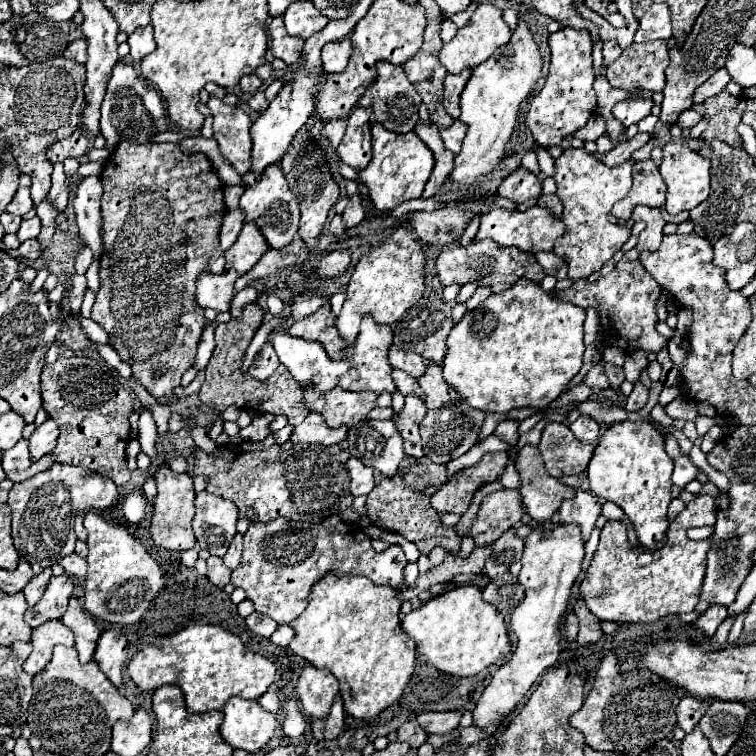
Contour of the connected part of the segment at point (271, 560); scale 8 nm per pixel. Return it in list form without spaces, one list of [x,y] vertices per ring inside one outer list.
[[[331,515],[319,525],[295,523],[283,517],[269,523],[253,523],[245,533],[243,547],[243,559],[233,571],[231,583],[245,589],[255,609],[279,625],[287,625],[303,613],[313,583],[331,571],[365,575],[375,585],[395,587],[403,583],[403,567],[407,565],[401,545],[389,545],[385,551],[375,553],[369,535],[357,523],[345,523],[339,515]]]

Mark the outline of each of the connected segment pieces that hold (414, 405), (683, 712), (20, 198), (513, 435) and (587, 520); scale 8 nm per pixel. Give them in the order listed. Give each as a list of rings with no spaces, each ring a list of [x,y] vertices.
[[[407,397],[405,399],[405,407],[401,411],[401,415],[395,419],[395,425],[401,433],[401,437],[405,439],[405,453],[411,457],[423,457],[423,445],[421,445],[421,437],[419,437],[419,423],[423,421],[427,413],[427,407],[423,401],[419,401],[419,397]]]
[[[683,697],[679,707],[677,707],[677,725],[685,731],[685,733],[691,733],[699,719],[703,717],[703,713],[709,709],[709,701],[705,699],[695,699],[695,697]]]
[[[21,175],[19,177],[19,191],[13,197],[13,201],[7,205],[7,213],[11,213],[11,215],[25,215],[27,211],[33,209],[29,187],[31,187],[31,177]]]
[[[513,419],[503,421],[503,423],[495,429],[495,435],[509,445],[509,451],[507,451],[507,453],[511,455],[511,451],[517,447],[517,441],[519,441],[519,421],[513,421]]]
[[[575,491],[575,499],[567,499],[561,505],[559,511],[559,521],[565,523],[575,523],[581,527],[581,535],[583,541],[589,539],[597,517],[601,515],[601,503],[595,495],[591,495],[589,491]]]

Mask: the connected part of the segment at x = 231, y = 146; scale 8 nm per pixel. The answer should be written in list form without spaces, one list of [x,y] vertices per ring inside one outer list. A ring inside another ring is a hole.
[[[211,95],[207,107],[213,113],[213,137],[217,139],[223,157],[239,175],[247,173],[251,169],[251,117],[235,105],[225,105],[215,95]]]

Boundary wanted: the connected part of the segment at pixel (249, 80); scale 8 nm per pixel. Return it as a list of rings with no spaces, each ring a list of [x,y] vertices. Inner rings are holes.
[[[251,73],[251,75],[245,75],[245,77],[241,79],[239,87],[241,87],[245,93],[255,93],[255,91],[259,91],[259,89],[263,87],[263,81],[261,81],[255,73]]]

